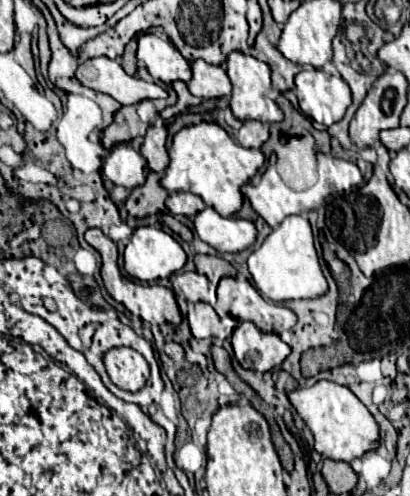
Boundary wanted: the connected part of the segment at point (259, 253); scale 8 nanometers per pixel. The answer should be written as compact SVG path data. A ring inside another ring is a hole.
M306 215L286 217L280 227L276 227L248 257L248 269L254 281L254 287L272 301L288 299L312 299L326 293L328 283L320 271L318 255L314 249L314 239Z

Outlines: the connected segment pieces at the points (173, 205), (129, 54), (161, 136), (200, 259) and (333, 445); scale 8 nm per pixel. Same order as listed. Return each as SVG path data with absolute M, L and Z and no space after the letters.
M170 193L166 207L172 215L184 215L184 217L192 217L196 213L200 213L206 205L204 201L194 195L194 193Z
M132 39L128 45L126 45L126 51L122 55L122 67L128 75L134 75L136 73L136 39Z
M150 127L144 135L142 147L140 147L142 157L148 163L150 171L162 173L168 165L168 153L166 153L166 127Z
M196 255L194 257L194 263L196 263L196 271L206 275L210 285L218 285L218 281L222 277L234 277L236 275L236 269L224 261L222 257L210 257L210 255Z
M318 381L308 389L290 391L288 399L304 423L310 427L316 441L316 451L320 455L350 463L352 459L380 447L380 427L376 419L348 387L334 381Z

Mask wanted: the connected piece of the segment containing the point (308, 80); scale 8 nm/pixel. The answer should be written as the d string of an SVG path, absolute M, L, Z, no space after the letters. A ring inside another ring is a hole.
M302 69L296 75L296 97L302 113L326 127L340 121L352 103L348 83L322 69Z

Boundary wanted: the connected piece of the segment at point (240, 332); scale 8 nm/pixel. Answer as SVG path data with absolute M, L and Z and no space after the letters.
M250 321L240 323L232 333L232 349L244 369L262 373L282 365L290 355L290 347L276 333L262 333Z

